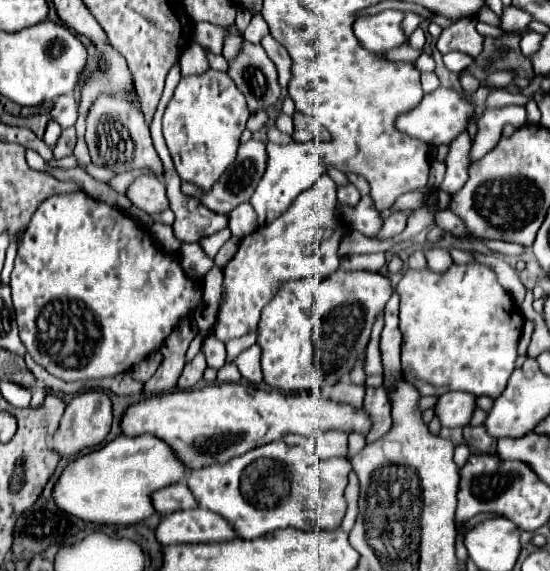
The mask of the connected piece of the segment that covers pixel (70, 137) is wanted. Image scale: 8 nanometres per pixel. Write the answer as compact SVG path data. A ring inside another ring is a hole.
M66 128L66 130L62 132L56 148L54 148L54 156L56 156L58 160L62 160L62 158L66 158L66 156L72 156L74 146L76 146L76 132L74 132L74 128Z

